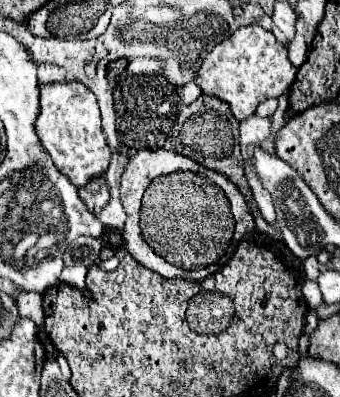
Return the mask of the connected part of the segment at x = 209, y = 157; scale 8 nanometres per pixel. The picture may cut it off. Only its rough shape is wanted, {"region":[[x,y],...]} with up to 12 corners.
{"region":[[200,94],[176,120],[180,154],[226,174],[246,194],[256,228],[282,233],[260,214],[244,178],[238,120]]}

